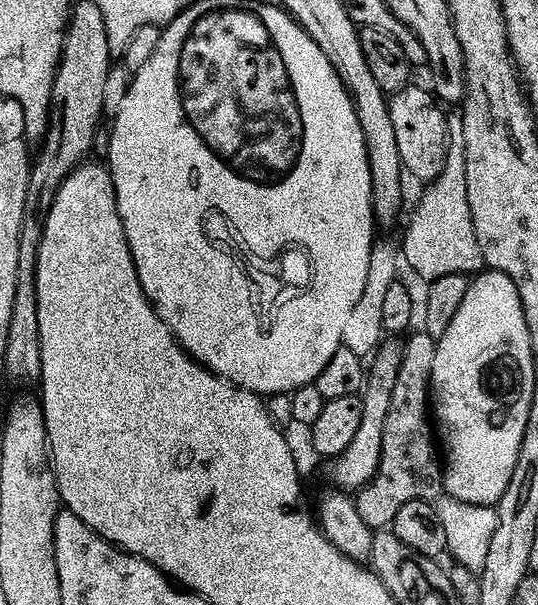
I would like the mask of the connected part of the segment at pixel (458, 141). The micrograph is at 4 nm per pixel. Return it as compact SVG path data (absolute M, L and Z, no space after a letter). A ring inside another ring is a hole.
M453 112L447 118L449 124L449 153L445 155L445 167L439 176L424 187L425 195L409 218L405 239L399 242L403 262L419 277L432 280L452 274L472 275L482 269L479 240L475 240L475 224L471 224L471 212L467 204L467 176L465 175L465 141L463 120Z

